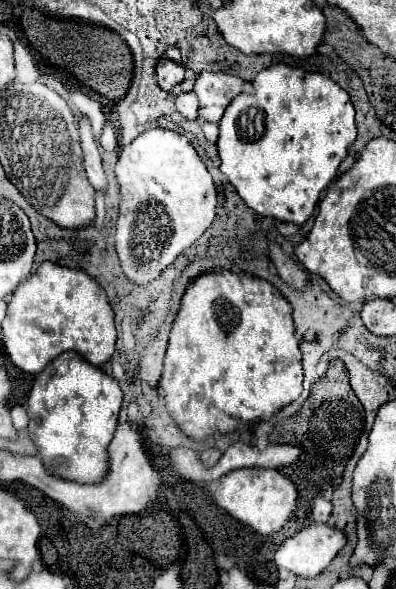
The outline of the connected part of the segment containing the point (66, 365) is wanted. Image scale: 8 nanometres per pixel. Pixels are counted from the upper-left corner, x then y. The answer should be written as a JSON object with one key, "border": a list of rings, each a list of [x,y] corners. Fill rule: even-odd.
{"border":[[[76,352],[54,358],[34,380],[28,396],[28,432],[46,470],[80,484],[100,484],[108,474],[108,444],[118,424],[122,390],[100,368],[86,364]]]}

